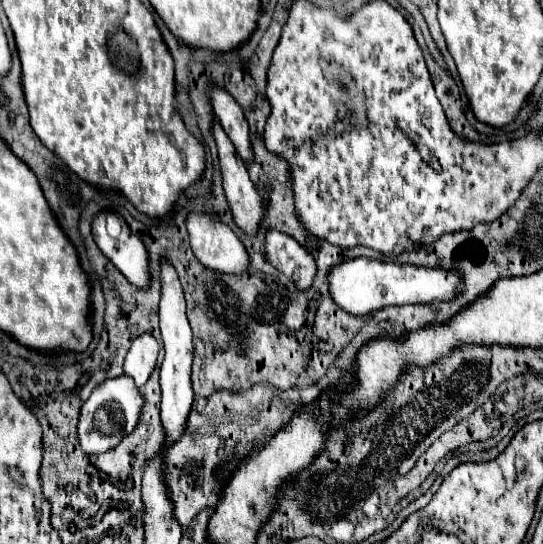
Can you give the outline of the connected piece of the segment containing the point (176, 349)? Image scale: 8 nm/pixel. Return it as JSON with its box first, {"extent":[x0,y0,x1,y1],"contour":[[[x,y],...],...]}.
{"extent":[159,258,193,442],"contour":[[[161,258],[159,274],[161,274],[159,318],[161,318],[161,336],[163,336],[163,346],[165,346],[165,358],[161,364],[161,392],[163,392],[161,422],[165,424],[167,442],[173,442],[173,440],[177,440],[177,436],[181,436],[187,414],[191,410],[191,402],[193,402],[193,390],[191,390],[193,334],[191,334],[191,326],[189,326],[187,314],[185,314],[185,296],[183,296],[181,282],[177,278],[175,268],[165,258]]]}

